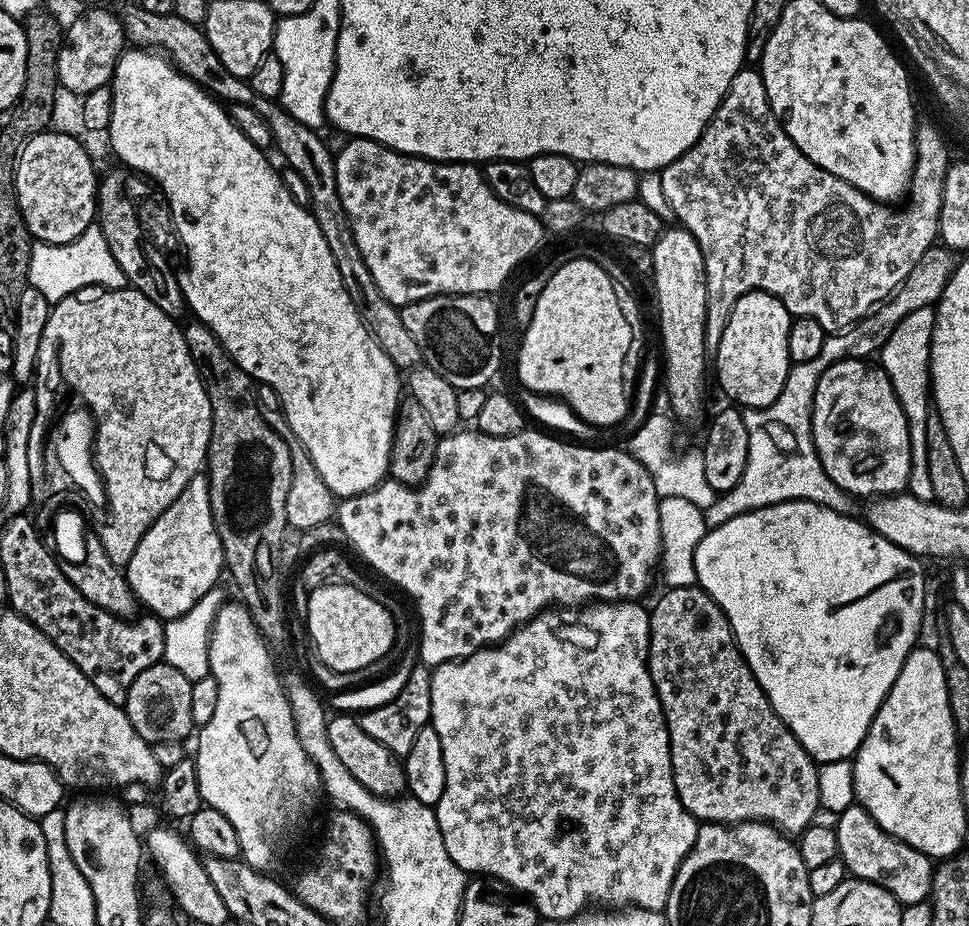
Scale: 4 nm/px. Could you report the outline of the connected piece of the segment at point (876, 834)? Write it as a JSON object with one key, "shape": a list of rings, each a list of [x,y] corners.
{"shape":[[[852,803],[846,811],[840,813],[836,833],[836,851],[844,867],[855,879],[874,882],[890,894],[901,906],[925,903],[932,895],[932,873],[934,861],[931,856],[914,850],[906,842],[886,834],[874,818],[870,818],[861,804]]]}

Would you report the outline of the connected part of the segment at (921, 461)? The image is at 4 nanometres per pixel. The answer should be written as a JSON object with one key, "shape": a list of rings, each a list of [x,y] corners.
{"shape":[[[935,307],[914,310],[914,314],[906,314],[898,326],[894,326],[894,334],[886,338],[886,346],[878,353],[879,367],[890,378],[890,382],[896,391],[896,397],[900,399],[902,410],[908,419],[908,433],[910,434],[910,446],[912,447],[912,469],[908,479],[907,491],[920,500],[932,500],[934,490],[930,486],[930,474],[926,471],[926,418],[930,411],[930,361],[932,359],[932,331],[936,325]]]}

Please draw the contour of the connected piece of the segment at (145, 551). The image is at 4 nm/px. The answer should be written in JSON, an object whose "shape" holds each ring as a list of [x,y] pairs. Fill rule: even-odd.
{"shape":[[[197,474],[186,482],[186,490],[162,510],[154,526],[142,534],[142,542],[138,542],[138,550],[126,566],[126,575],[137,601],[151,615],[167,622],[186,614],[202,594],[217,587],[225,568],[224,547],[210,510],[208,478]]]}

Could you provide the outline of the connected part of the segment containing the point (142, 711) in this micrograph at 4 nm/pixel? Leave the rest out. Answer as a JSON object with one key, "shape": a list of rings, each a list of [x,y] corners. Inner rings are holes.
{"shape":[[[161,662],[142,670],[142,674],[130,682],[126,702],[122,705],[130,718],[130,726],[134,726],[134,730],[138,730],[141,738],[150,745],[187,741],[187,736],[191,737],[194,732],[190,710],[191,689],[192,681],[186,678],[186,674],[178,674],[178,670],[169,664]]]}

